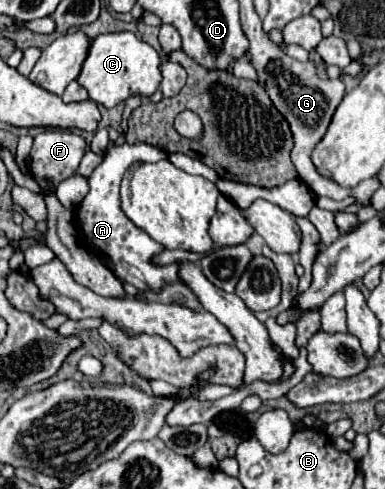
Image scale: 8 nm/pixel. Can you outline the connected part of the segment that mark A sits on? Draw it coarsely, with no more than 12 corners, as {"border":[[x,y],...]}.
{"border":[[149,144],[111,146],[75,208],[83,248],[113,262],[139,292],[179,282],[179,264],[119,206],[135,162],[169,154]]}

